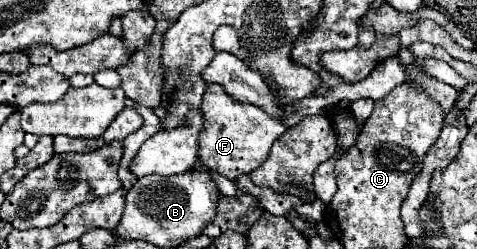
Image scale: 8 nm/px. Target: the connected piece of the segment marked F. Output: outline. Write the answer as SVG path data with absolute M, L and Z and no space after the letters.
M220 85L206 87L200 113L202 117L206 117L206 121L198 137L198 157L206 167L222 173L228 179L236 179L242 173L258 169L258 165L266 161L276 137L280 137L286 131L286 127L280 121L264 113L260 107L232 101Z

